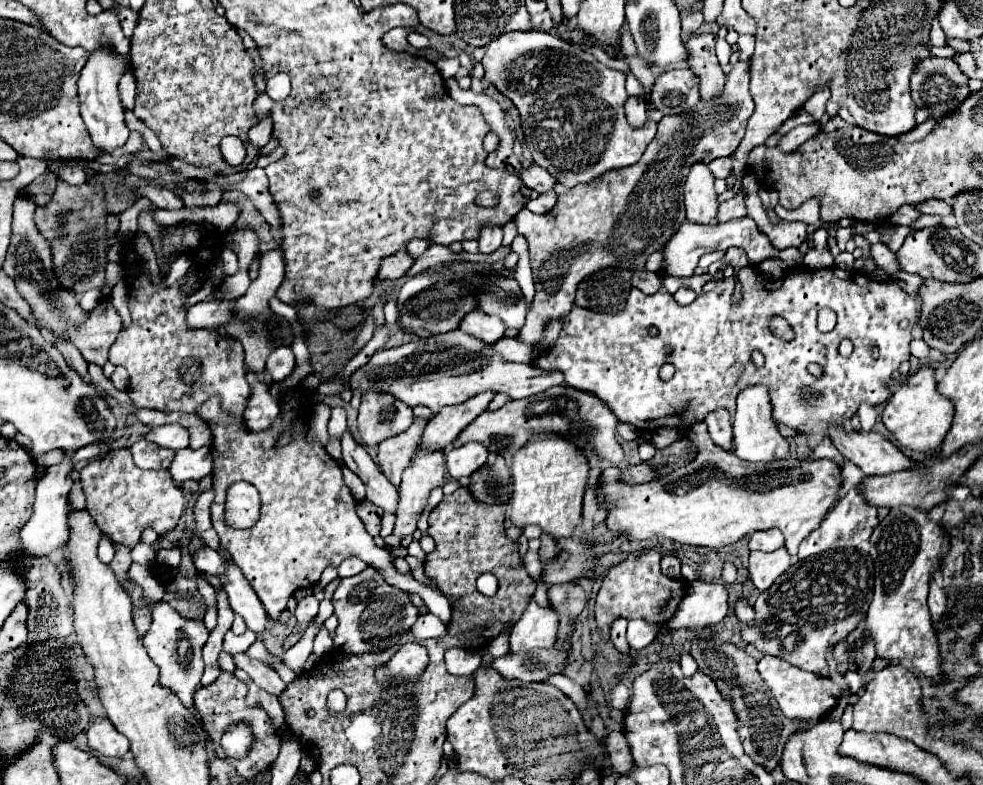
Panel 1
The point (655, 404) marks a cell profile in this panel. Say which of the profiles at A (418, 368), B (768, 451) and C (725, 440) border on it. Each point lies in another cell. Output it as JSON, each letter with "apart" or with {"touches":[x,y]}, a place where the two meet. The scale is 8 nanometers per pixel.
{"A":{"touches":[551,369]},"B":{"touches":[768,398]},"C":{"touches":[721,409]}}

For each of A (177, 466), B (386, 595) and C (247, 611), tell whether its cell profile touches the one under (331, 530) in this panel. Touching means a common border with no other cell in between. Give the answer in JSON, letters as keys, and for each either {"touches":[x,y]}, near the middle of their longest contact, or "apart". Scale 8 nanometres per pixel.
{"A":{"touches":[211,459]},"B":{"touches":[388,581]},"C":{"touches":[253,589]}}

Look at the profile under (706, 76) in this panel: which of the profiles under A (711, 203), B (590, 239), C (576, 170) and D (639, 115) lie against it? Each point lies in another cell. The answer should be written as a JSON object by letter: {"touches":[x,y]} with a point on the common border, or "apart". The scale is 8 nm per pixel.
{"A":"apart","B":{"touches":[720,95]},"C":"apart","D":"apart"}

